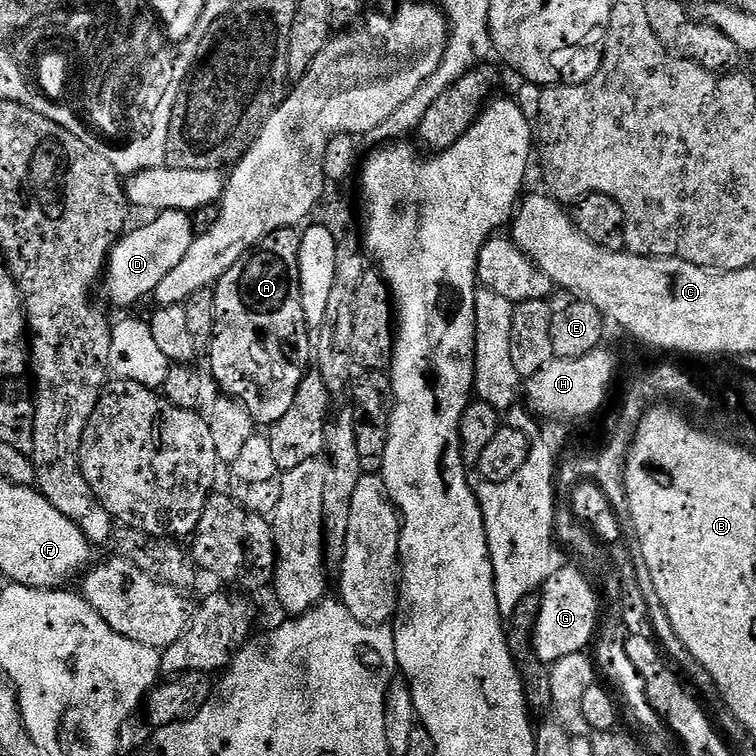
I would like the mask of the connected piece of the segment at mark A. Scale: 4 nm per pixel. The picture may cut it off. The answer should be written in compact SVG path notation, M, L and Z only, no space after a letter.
M295 227L274 230L274 234L262 238L262 242L258 242L242 259L238 262L234 262L234 266L230 266L230 270L226 270L226 274L222 274L222 278L216 281L214 285L216 329L214 332L214 343L210 348L210 353L212 352L212 376L216 379L217 386L220 387L219 391L233 400L239 400L240 403L247 408L252 419L260 426L276 424L282 418L282 414L286 414L286 410L290 410L290 406L294 406L294 394L298 394L300 383L304 381L304 377L310 368L310 361L314 356L314 340L310 335L308 323L304 321L302 302L300 301L300 271L298 270L299 249L300 232L297 231Z

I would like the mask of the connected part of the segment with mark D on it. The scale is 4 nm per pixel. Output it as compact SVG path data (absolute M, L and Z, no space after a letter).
M162 212L153 215L149 224L129 231L116 241L116 247L108 258L106 265L106 284L108 280L108 296L124 308L127 304L136 304L143 296L151 297L155 293L158 282L186 258L186 250L190 250L194 239L192 216L186 212Z

